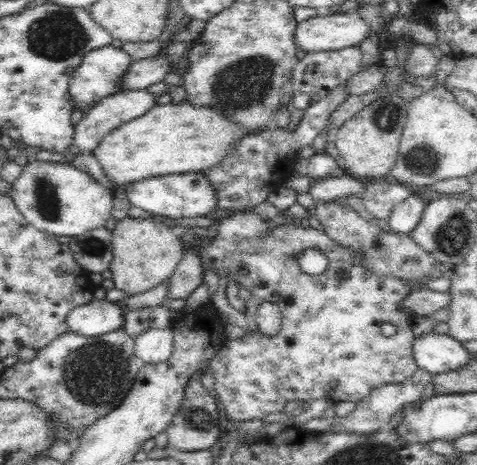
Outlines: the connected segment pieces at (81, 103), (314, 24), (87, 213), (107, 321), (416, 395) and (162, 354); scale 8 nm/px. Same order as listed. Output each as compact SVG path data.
M111 44L87 52L71 76L69 93L74 108L80 108L82 113L86 114L100 99L126 89L121 87L121 80L131 67L131 62L132 58L128 53Z
M357 12L334 13L324 17L316 15L296 25L294 40L297 48L306 52L340 50L359 45L370 31L371 28L358 16Z
M34 160L30 163L23 162L21 173L20 178L12 184L10 194L21 215L42 232L75 237L104 226L111 217L111 190L73 165Z
M107 299L74 307L67 314L67 330L82 336L100 336L123 326L122 308Z
M417 368L416 372L400 382L400 384L383 384L371 390L370 395L366 396L363 400L358 401L358 405L353 408L353 411L346 416L339 417L337 422L340 424L340 428L344 432L356 433L356 434L370 434L371 432L380 431L386 428L390 418L398 410L402 410L406 404L416 404L422 396L422 390L428 383L433 382L433 375L425 370Z
M149 328L135 338L135 355L145 363L160 363L172 354L171 328Z

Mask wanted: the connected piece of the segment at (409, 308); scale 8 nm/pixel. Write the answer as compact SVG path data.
M431 289L410 291L401 302L404 312L414 316L431 317L437 311L448 310L451 301L450 293L438 292Z

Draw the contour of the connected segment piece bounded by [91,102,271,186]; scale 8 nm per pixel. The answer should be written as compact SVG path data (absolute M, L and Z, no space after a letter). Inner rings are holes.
M170 102L153 106L144 116L112 130L91 154L104 169L110 183L126 186L156 176L210 170L216 164L222 164L224 158L242 144L242 138L270 129L250 133L211 108Z

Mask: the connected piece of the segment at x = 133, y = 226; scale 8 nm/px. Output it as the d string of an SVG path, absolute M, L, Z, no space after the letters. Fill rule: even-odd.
M126 217L115 224L111 230L113 260L110 272L114 286L129 295L146 292L162 284L176 270L186 252L184 243L176 229L152 220L152 217Z

